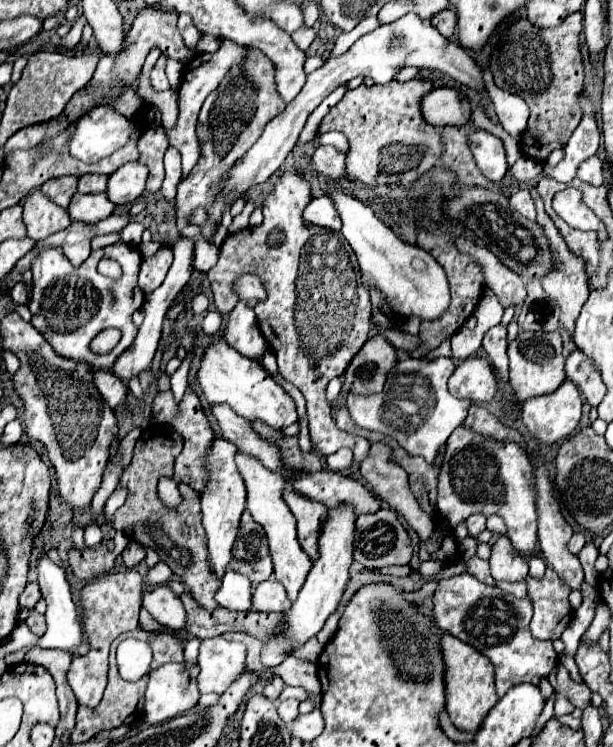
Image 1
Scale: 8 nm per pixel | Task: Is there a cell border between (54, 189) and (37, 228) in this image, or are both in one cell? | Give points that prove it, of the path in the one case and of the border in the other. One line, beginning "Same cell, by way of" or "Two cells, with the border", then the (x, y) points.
Two cells, with the border (40, 188), (40, 191), (48, 199), (67, 209)

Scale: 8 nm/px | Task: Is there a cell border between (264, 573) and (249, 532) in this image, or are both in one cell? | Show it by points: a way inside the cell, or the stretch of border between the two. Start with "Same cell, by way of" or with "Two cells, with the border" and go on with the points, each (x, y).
Two cells, with the border (233, 558), (235, 558), (235, 560), (250, 562), (253, 560), (261, 560), (262, 557), (269, 556)

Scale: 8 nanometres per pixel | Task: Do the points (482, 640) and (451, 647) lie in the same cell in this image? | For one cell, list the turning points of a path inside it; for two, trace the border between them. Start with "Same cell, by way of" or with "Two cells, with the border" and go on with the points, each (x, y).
Two cells, with the border (440, 632), (446, 632), (457, 637), (460, 641), (471, 645), (475, 650), (478, 650), (490, 659), (494, 666), (496, 693), (500, 699)

